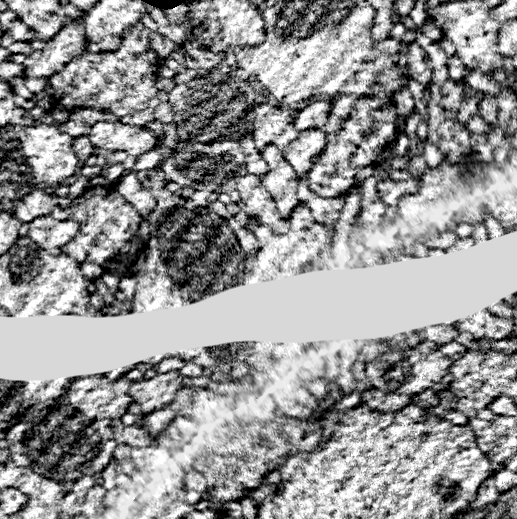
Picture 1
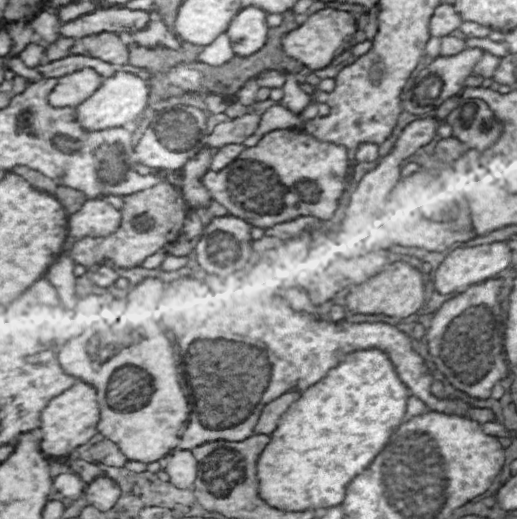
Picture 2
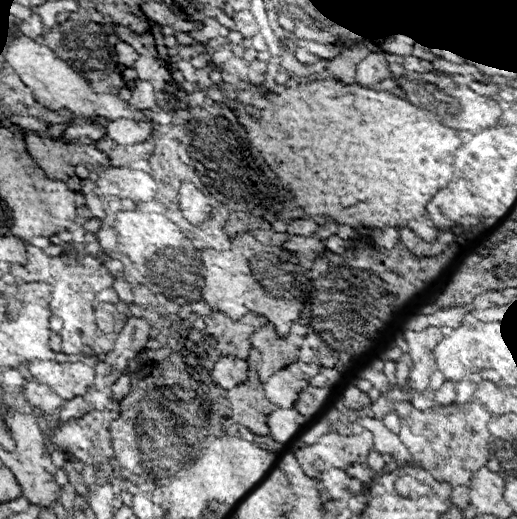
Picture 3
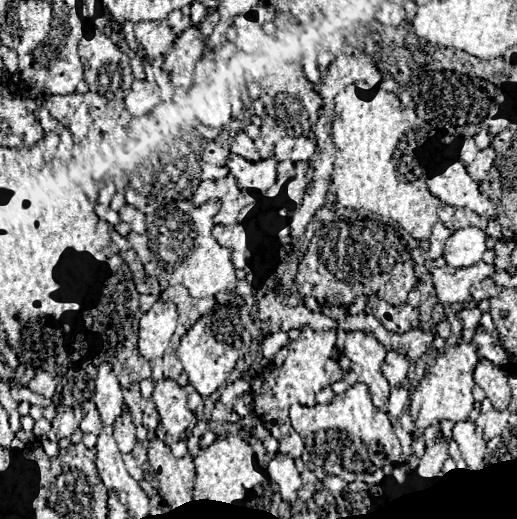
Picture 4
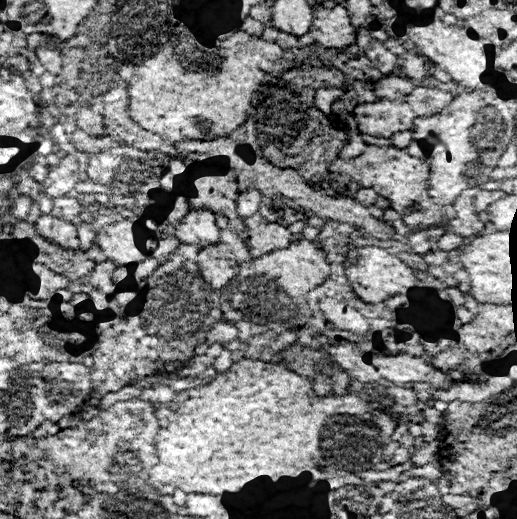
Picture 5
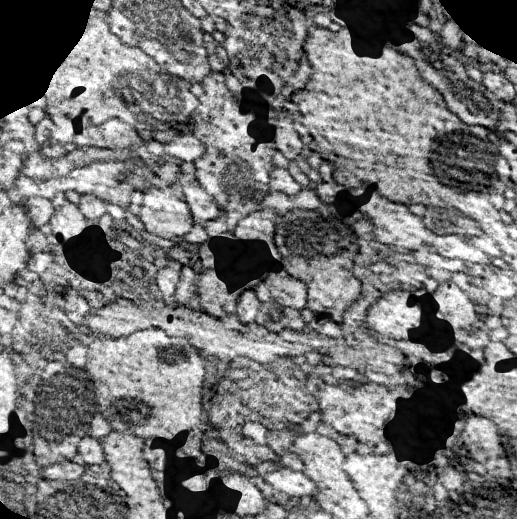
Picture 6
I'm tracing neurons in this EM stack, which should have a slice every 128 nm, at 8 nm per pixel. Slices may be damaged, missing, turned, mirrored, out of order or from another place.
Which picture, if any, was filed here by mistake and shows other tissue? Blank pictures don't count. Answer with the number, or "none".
2

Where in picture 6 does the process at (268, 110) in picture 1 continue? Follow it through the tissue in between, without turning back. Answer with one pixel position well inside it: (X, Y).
(219, 294)

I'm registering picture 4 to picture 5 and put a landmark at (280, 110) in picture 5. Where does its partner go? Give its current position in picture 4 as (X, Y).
(362, 249)

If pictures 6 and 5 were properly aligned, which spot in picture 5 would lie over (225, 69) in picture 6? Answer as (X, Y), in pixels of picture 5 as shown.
(106, 397)

